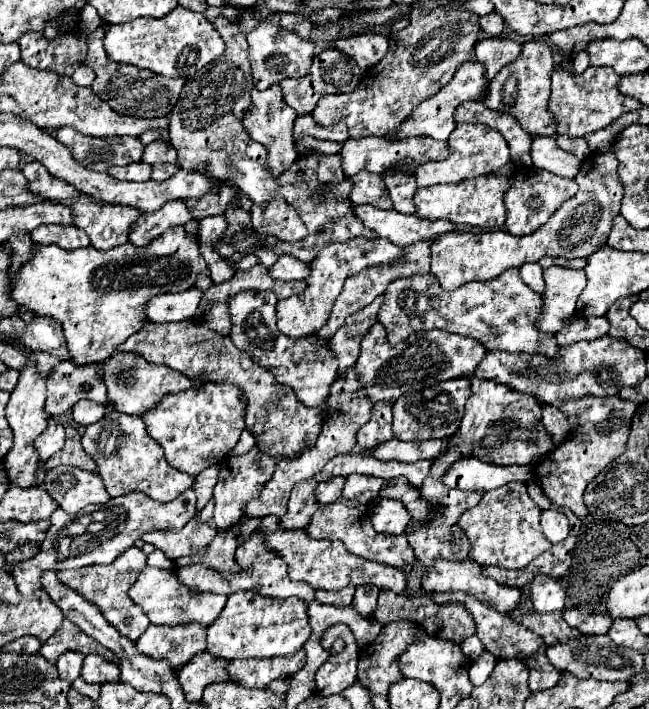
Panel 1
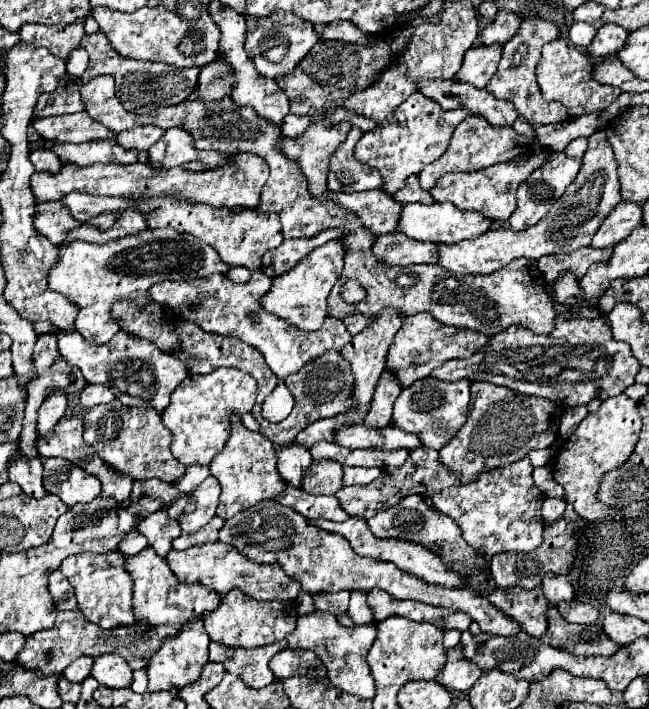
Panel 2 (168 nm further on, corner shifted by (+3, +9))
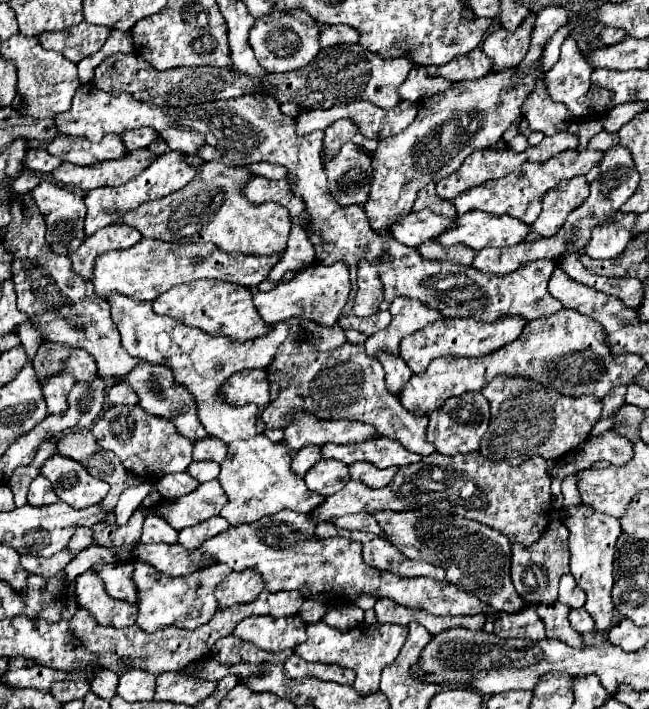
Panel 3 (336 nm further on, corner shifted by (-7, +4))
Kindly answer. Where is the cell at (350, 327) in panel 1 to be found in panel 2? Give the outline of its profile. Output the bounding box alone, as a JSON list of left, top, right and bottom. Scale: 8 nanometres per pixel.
[343,315,373,335]

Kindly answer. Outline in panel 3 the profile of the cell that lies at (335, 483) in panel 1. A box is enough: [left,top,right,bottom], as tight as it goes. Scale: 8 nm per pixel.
[305,458,349,498]

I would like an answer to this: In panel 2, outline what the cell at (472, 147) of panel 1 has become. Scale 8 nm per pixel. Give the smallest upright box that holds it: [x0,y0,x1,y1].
[421,117,533,191]

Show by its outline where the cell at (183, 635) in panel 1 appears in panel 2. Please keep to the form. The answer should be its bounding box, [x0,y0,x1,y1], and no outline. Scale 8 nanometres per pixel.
[147,621,209,693]

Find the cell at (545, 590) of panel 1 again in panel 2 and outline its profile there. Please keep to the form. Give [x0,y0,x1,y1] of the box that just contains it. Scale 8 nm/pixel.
[543,573,575,605]

